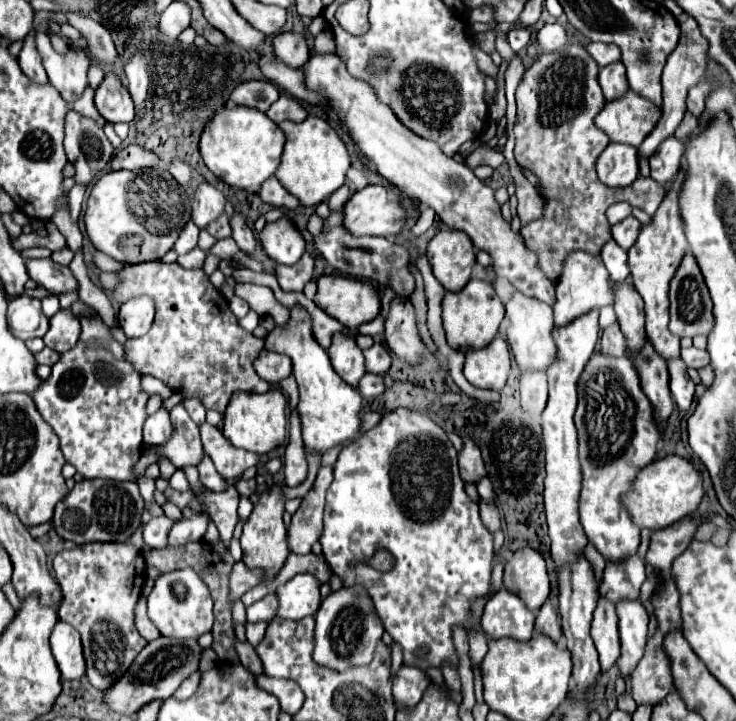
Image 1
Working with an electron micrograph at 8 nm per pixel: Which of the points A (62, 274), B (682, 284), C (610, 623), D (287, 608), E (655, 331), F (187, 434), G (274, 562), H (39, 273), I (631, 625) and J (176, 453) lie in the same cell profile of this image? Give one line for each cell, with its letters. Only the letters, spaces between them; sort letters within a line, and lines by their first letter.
A H
B
C
D
E
F J
G
I

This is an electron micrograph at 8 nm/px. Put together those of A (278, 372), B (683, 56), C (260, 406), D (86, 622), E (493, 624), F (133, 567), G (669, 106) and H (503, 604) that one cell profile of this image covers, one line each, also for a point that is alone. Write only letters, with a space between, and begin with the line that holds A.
A
B G
C
D F
E H

